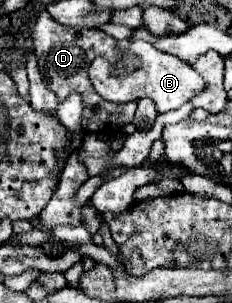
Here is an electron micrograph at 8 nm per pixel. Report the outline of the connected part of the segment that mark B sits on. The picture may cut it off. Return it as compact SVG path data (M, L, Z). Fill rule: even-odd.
M131 40L129 48L123 50L123 56L119 62L109 62L103 56L97 56L89 68L89 78L95 90L109 102L129 102L129 100L139 100L147 96L155 102L157 112L177 110L179 106L189 102L195 94L199 94L205 88L203 78L189 64L153 48L145 40ZM127 54L133 54L137 58L137 68L133 68L131 72L125 72L125 66L123 66L123 60L127 58Z

